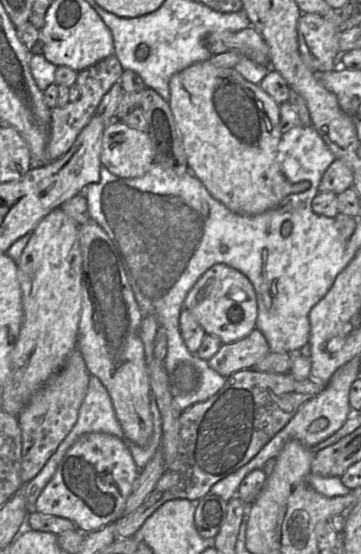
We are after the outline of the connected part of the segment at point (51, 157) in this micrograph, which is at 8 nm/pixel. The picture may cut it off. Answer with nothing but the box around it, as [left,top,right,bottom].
[44,55,123,163]

